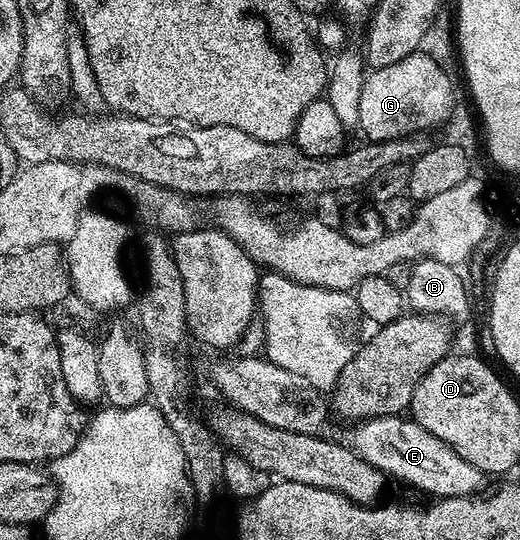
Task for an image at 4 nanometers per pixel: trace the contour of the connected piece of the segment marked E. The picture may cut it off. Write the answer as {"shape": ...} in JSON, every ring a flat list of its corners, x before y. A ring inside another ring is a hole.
{"shape":[[410,416,369,417,352,429,355,430,345,441,354,453,360,453,388,478,396,477,423,493,432,493,432,498,474,497,484,492,483,484,489,481,488,474,461,459,453,447,437,439,437,435,429,435,429,431,412,421]]}

